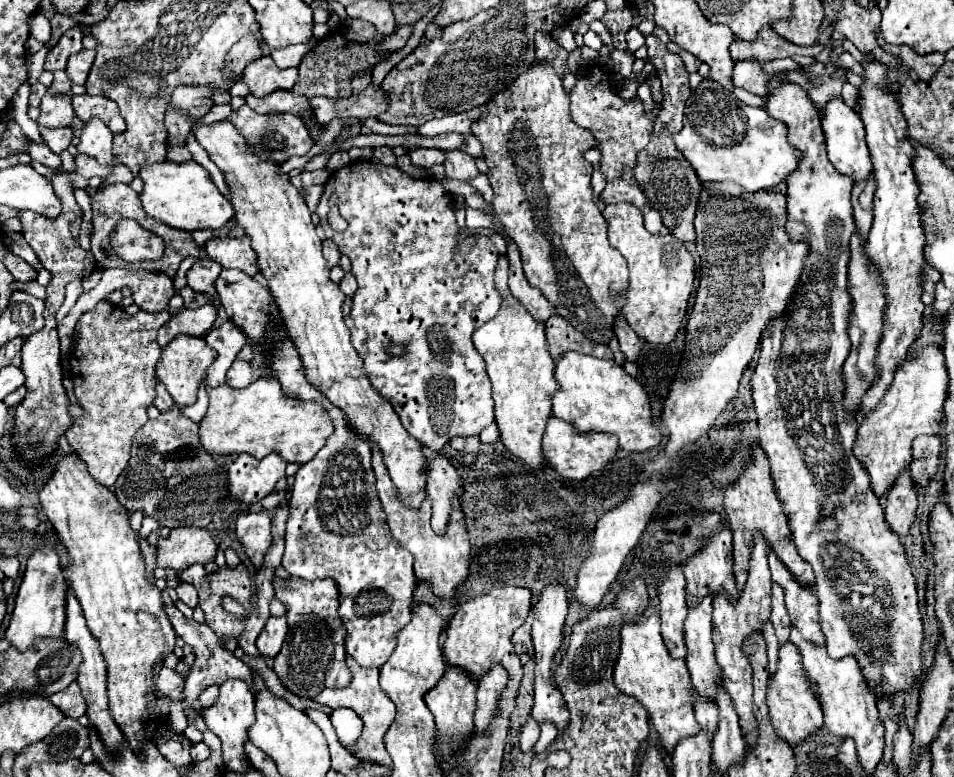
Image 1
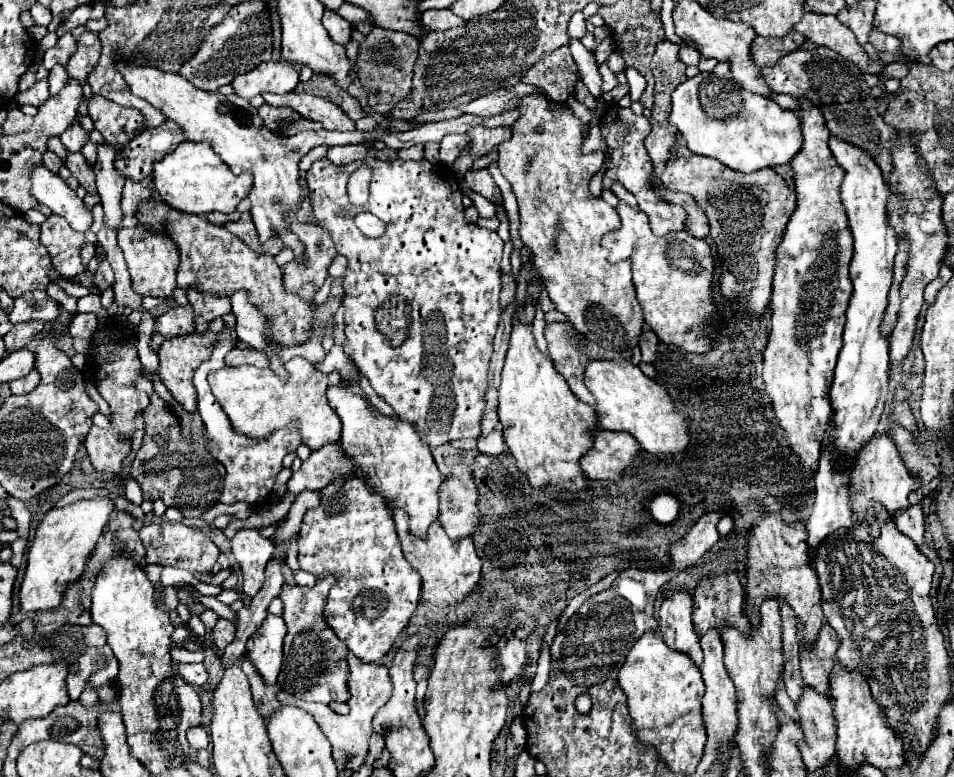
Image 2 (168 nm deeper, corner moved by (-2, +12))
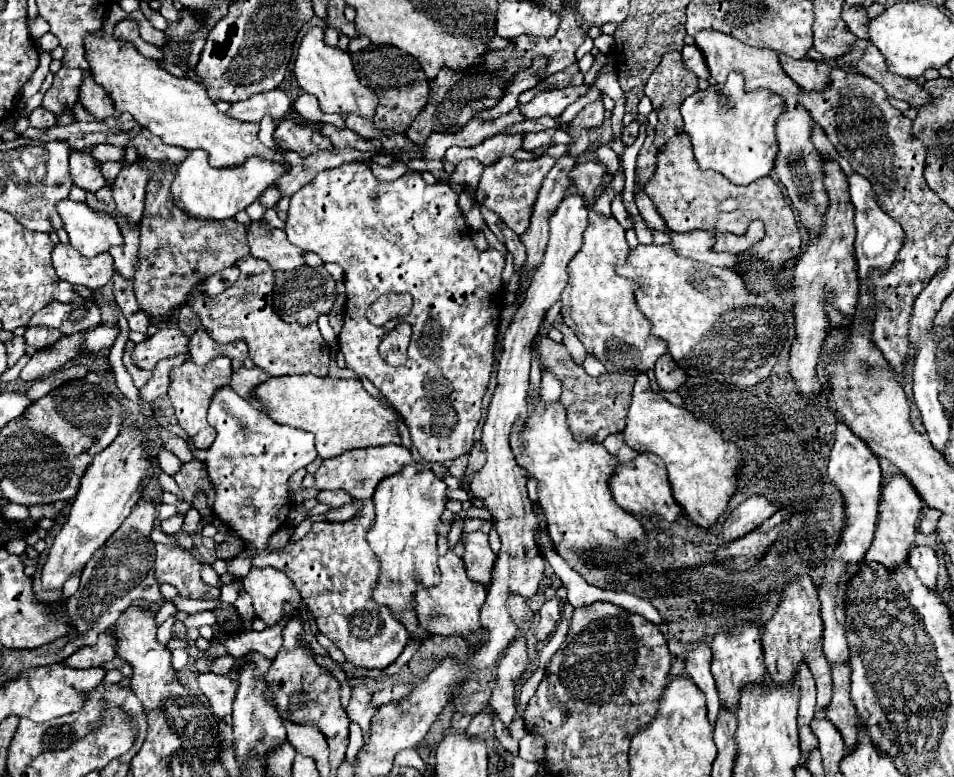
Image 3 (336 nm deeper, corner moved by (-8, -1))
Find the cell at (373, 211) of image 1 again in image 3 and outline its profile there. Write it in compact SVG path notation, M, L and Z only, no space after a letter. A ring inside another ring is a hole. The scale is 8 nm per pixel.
M344 163L340 167L334 169L326 169L320 171L308 185L304 185L300 191L296 191L290 197L290 209L288 209L288 219L286 219L286 233L288 233L288 241L294 243L296 247L304 249L304 251L312 251L316 255L322 257L322 261L332 261L338 263L344 269L344 285L346 285L346 311L344 311L344 325L342 331L338 335L338 347L346 357L346 365L348 369L356 371L360 377L368 377L378 389L380 393L392 403L392 407L398 411L398 415L404 419L404 423L410 429L410 437L412 437L412 445L418 449L418 453L430 461L430 463L448 463L452 459L458 459L462 455L466 455L472 449L472 435L474 429L480 421L480 411L482 411L482 397L486 393L488 387L488 377L492 371L492 363L494 363L494 343L496 343L496 333L498 333L498 323L500 323L500 311L502 311L502 269L504 269L504 257L496 251L496 249L488 249L484 253L480 253L474 247L474 241L470 237L470 231L464 223L464 215L458 207L458 193L446 185L446 183L434 183L434 185L426 185L422 175L416 171L408 171L406 175L402 175L396 181L378 181L368 165L362 163ZM384 293L410 293L414 299L412 311L404 317L406 323L412 325L412 339L410 339L410 347L408 347L408 361L400 367L390 367L384 363L384 359L380 359L378 355L378 345L384 337L384 333L388 331L388 327L376 327L372 323L368 323L366 319L366 309L370 307L372 301L376 301L380 295Z

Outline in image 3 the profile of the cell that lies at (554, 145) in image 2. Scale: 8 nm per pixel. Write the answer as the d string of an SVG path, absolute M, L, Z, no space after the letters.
M582 161L570 173L570 179L578 193L590 205L590 225L584 231L584 245L570 261L568 291L562 291L562 319L584 343L586 351L592 353L610 373L638 375L654 369L656 361L668 351L666 343L658 337L652 339L648 319L638 311L634 293L640 289L634 281L624 279L616 273L616 265L624 265L628 259L628 243L624 229L616 219L600 217L592 211L596 187L604 183L606 167L592 161Z

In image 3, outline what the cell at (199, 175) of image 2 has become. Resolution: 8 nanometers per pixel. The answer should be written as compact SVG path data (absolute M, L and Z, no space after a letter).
M192 151L184 163L180 163L176 179L172 183L172 195L176 207L186 211L190 217L198 219L230 219L238 211L244 211L250 203L254 203L270 185L274 185L282 175L290 171L288 165L266 161L260 157L246 159L240 167L216 169L208 163L206 151Z

